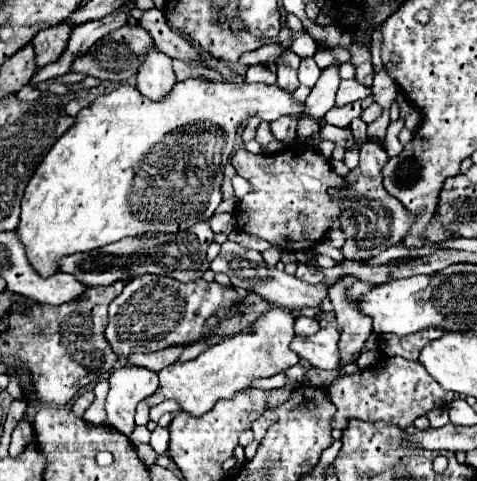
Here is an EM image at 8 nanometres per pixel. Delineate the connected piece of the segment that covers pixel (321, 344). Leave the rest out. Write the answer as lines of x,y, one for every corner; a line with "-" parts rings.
327,326
307,338
295,336
291,342
291,350
297,352
301,358
309,360
315,368
337,370
341,364
339,336
341,334
335,326

